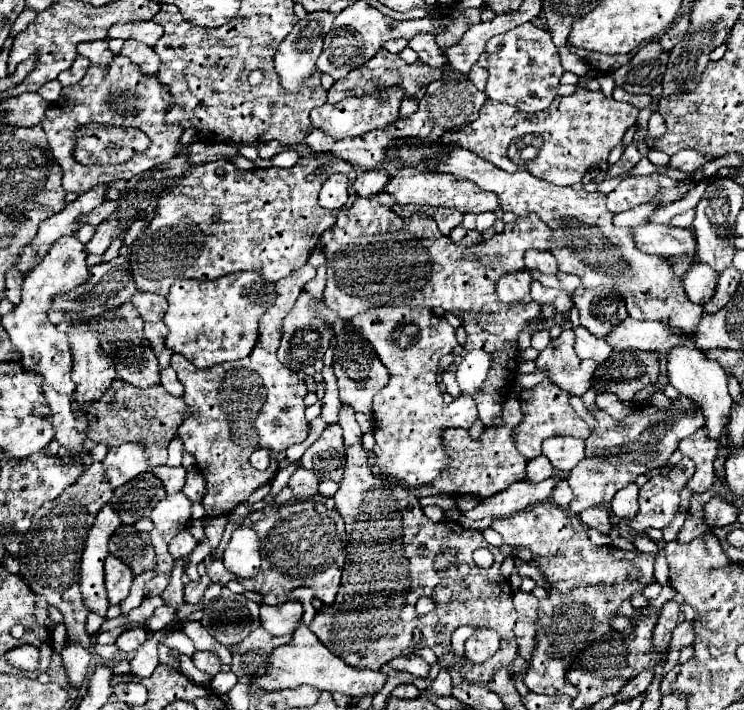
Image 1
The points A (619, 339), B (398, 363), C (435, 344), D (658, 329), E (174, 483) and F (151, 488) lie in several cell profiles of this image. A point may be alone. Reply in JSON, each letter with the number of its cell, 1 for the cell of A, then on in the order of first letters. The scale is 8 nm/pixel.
{"A":1,"B":2,"C":2,"D":1,"E":3,"F":4}

